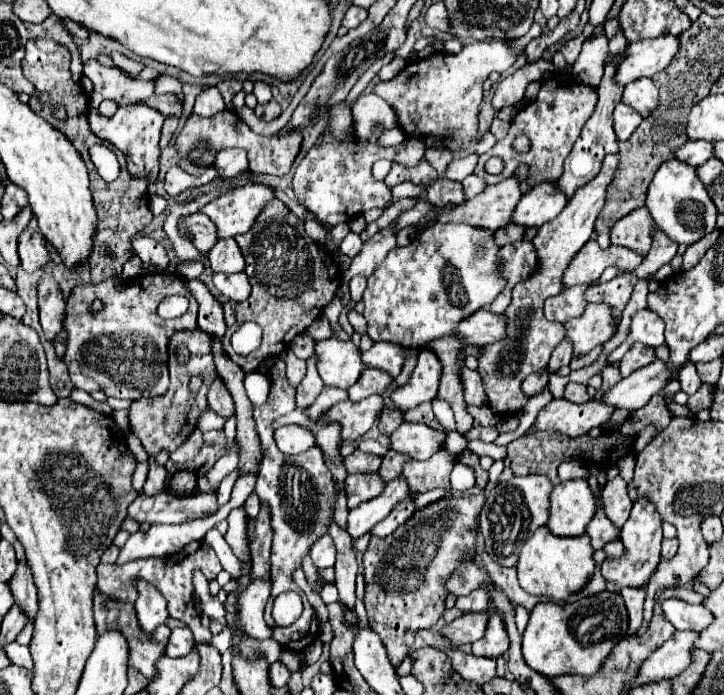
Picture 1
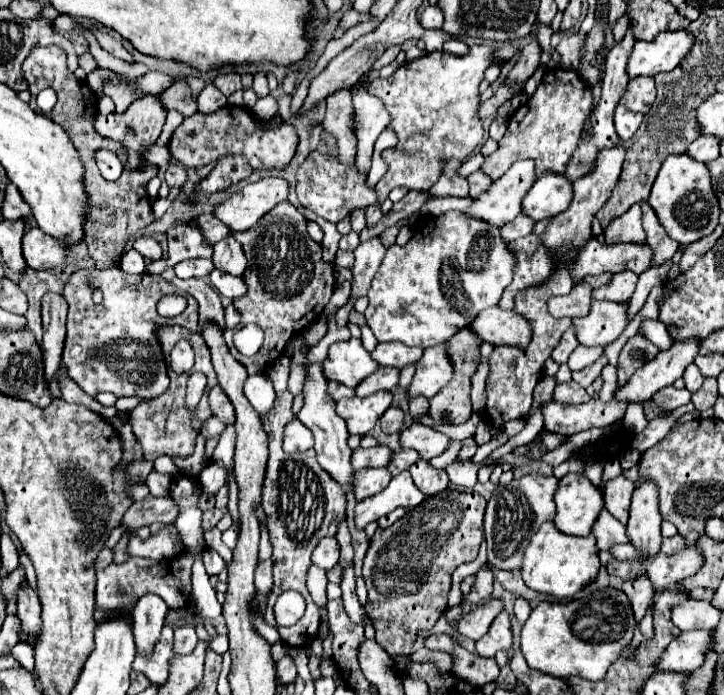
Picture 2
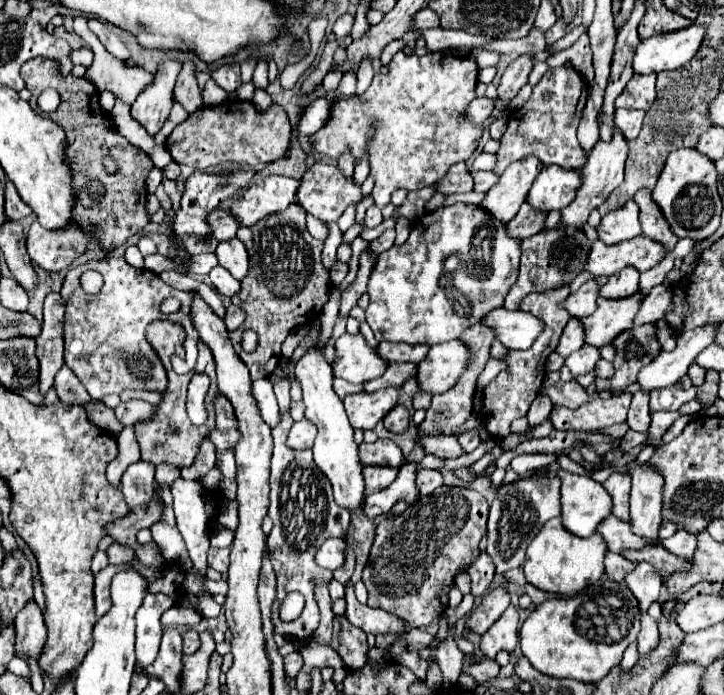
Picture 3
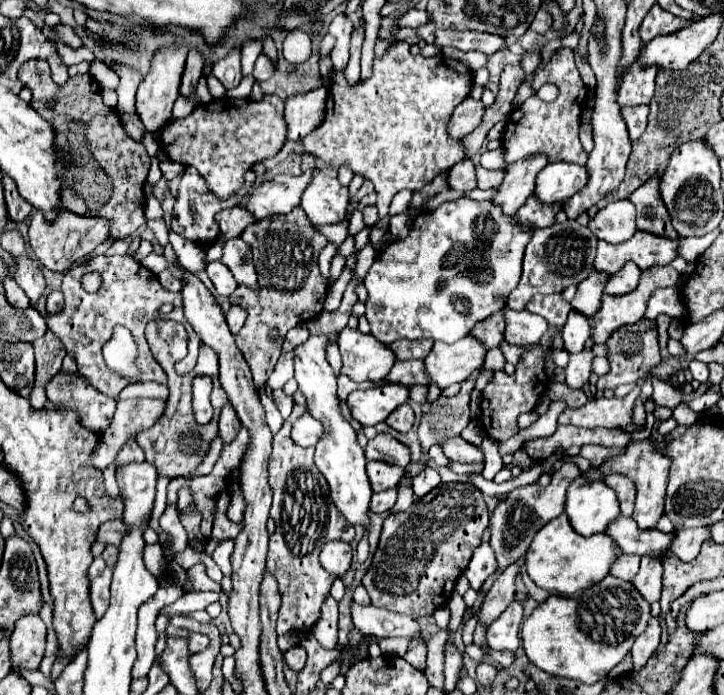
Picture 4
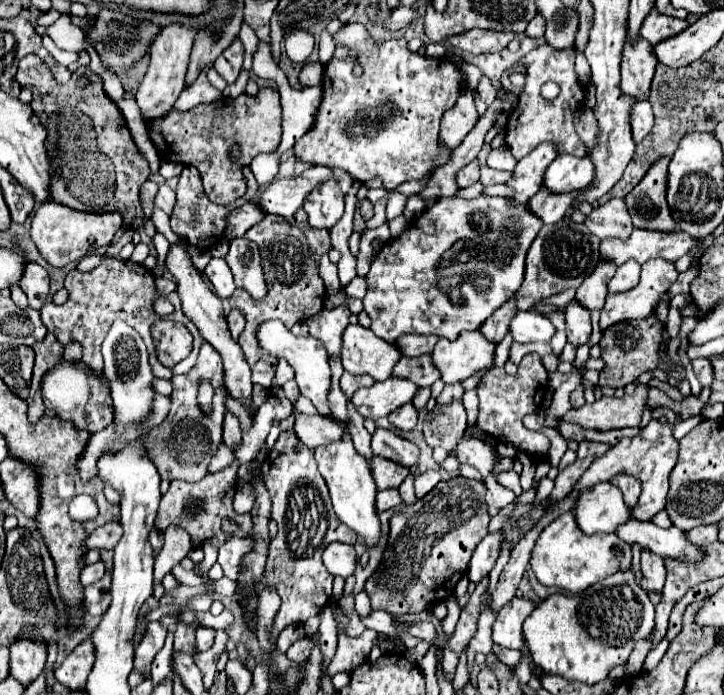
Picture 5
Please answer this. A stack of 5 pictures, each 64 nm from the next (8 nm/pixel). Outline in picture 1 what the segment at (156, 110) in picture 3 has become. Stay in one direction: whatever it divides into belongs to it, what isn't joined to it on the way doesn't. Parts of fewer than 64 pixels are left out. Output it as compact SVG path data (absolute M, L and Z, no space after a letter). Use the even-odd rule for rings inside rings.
M132 104L132 106L122 106L118 108L118 112L114 114L114 118L102 118L96 108L88 110L88 124L90 130L114 144L118 150L122 150L126 154L126 162L128 162L128 172L132 178L146 178L148 184L154 184L158 178L158 164L160 164L160 148L158 148L158 140L160 140L160 128L164 124L162 114L156 114L156 110L152 110L146 104Z

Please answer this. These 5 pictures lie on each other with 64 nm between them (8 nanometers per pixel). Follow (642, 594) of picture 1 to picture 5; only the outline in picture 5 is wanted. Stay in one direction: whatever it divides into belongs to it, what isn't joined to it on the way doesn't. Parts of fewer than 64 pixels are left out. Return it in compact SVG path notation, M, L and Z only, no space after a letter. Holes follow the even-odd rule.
M642 550L640 570L642 570L642 580L640 580L642 590L660 592L664 586L664 580L666 580L664 558L658 558L656 554L646 554L646 550Z

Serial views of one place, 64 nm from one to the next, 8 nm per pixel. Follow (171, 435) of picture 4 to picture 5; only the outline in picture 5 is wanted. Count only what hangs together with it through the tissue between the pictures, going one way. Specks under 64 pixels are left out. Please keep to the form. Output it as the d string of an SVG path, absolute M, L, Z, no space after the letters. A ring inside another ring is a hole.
M204 342L198 354L196 366L182 376L172 376L172 408L166 420L156 426L154 430L148 432L144 438L146 454L158 468L160 476L166 480L186 480L186 482L196 482L208 474L208 462L214 456L218 444L222 442L222 418L226 412L226 392L224 392L224 382L222 382L222 360L220 354ZM208 378L214 386L214 412L210 416L204 416L202 410L198 408L196 402L196 392L198 392L198 382ZM182 394L182 396L180 396ZM182 398L182 400L180 400Z

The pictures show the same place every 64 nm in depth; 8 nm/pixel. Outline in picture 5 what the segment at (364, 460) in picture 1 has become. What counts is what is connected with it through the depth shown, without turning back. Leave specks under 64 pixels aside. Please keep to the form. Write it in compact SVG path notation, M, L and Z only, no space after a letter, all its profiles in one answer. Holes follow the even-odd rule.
M378 428L372 434L372 456L382 456L386 460L392 460L396 464L410 468L418 460L418 446L400 438L390 430Z

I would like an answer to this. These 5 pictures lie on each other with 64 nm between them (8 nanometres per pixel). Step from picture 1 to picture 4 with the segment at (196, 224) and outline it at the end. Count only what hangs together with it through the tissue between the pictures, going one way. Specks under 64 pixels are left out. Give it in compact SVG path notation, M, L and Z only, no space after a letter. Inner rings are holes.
M236 206L230 210L218 212L216 222L220 226L222 238L238 238L242 234L242 230L254 222L254 218L250 218L246 214L246 210L242 210L242 206Z

